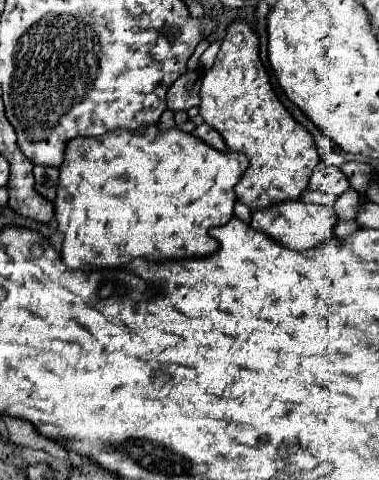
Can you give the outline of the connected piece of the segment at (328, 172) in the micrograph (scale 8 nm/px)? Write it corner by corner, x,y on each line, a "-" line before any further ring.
326,167
322,171
314,171
310,177
310,185
308,189
312,191
324,191
324,193
332,193
336,197
340,197
344,191
350,189
348,179
344,177
344,173
338,167

